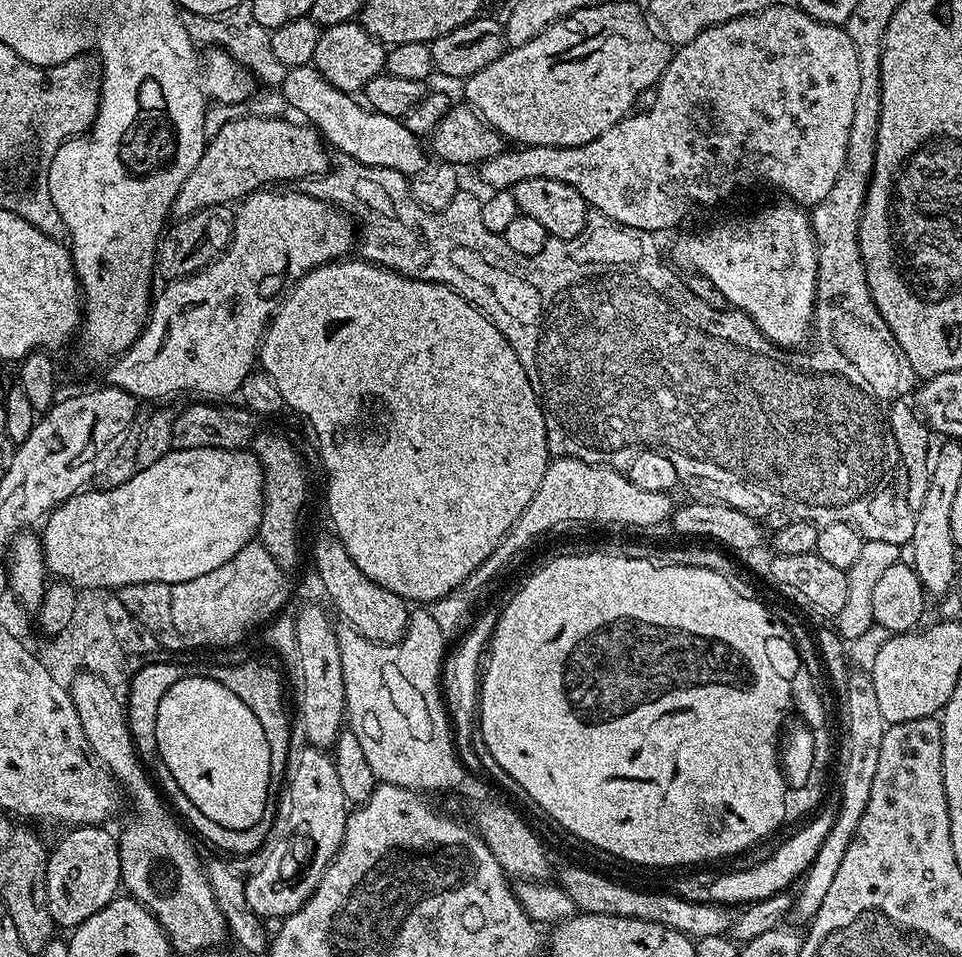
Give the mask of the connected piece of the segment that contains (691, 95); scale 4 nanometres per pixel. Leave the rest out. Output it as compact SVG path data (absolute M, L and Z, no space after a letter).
M773 3L771 8L755 12L749 16L739 16L730 22L716 24L712 28L702 30L698 38L688 44L679 45L672 53L668 68L656 85L656 101L648 112L636 112L619 120L606 134L594 138L594 142L586 142L582 146L559 148L558 146L516 146L505 150L494 158L485 160L479 165L480 176L492 190L511 190L518 182L526 182L526 178L554 178L554 182L566 182L566 186L574 186L578 194L593 209L600 211L601 217L613 220L615 224L625 224L643 232L661 234L667 228L676 228L691 212L699 208L712 208L747 188L777 188L785 192L791 203L811 210L830 194L838 173L842 171L842 162L846 162L846 142L850 138L850 122L854 122L854 102L858 102L858 50L854 50L854 42L850 42L847 27L839 24L823 24L810 14L806 14L791 3Z

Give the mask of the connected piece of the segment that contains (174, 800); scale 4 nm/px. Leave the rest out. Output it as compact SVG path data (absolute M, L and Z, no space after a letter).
M144 664L140 669L137 670L136 668L131 673L126 715L128 717L128 729L130 730L132 741L136 747L136 755L144 763L144 767L147 768L149 776L152 777L157 789L162 793L163 799L179 813L183 823L197 837L200 835L202 839L209 840L214 847L221 848L222 851L229 852L232 856L248 856L251 852L256 851L259 853L267 845L272 834L272 823L276 821L278 804L275 799L268 799L266 806L262 810L262 818L258 818L258 822L254 822L254 826L250 826L246 830L217 828L214 822L210 822L210 818L206 818L206 814L202 814L202 810L198 810L198 806L194 806L194 802L190 802L190 798L186 798L186 794L182 794L178 782L174 782L174 774L170 774L166 762L162 762L160 751L158 750L158 734L156 733L158 702L166 694L166 690L172 684L173 679L174 673L172 673L172 668L168 664Z

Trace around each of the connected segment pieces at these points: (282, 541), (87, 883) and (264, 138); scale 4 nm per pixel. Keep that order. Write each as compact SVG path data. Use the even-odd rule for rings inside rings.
M204 402L208 404L192 404L189 408L186 406L180 408L180 413L178 414L178 418L174 422L174 434L172 435L172 446L173 448L232 448L232 440L244 440L244 436L251 440L250 448L251 451L255 453L257 458L259 459L260 464L263 466L264 472L264 519L261 520L260 526L258 529L258 540L263 544L264 548L270 552L273 559L280 564L281 568L288 570L291 569L290 566L296 560L296 555L300 552L300 515L304 512L304 503L308 500L308 476L304 473L304 464L300 461L299 454L294 450L293 446L282 436L278 434L274 434L272 432L244 432L244 411L245 409L240 406L236 406L236 409L232 408L219 408L219 403L216 402Z
M76 826L47 853L50 914L56 926L75 930L98 910L117 899L121 891L120 845L117 837L104 826Z
M259 114L240 116L237 120L225 119L224 125L211 133L205 143L198 166L190 170L190 178L182 182L182 190L178 190L172 203L171 215L179 218L210 206L235 205L251 192L261 191L267 180L304 182L329 171L329 149L319 131L304 122L295 124L292 120L280 119Z

